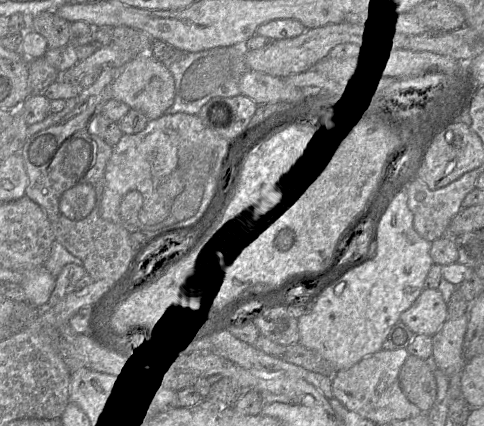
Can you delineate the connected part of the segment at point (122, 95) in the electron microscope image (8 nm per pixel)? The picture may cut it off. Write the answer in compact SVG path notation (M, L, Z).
M149 54L140 55L118 68L117 75L111 83L112 99L127 104L130 110L142 112L149 121L166 114L175 98L175 81L166 65Z

